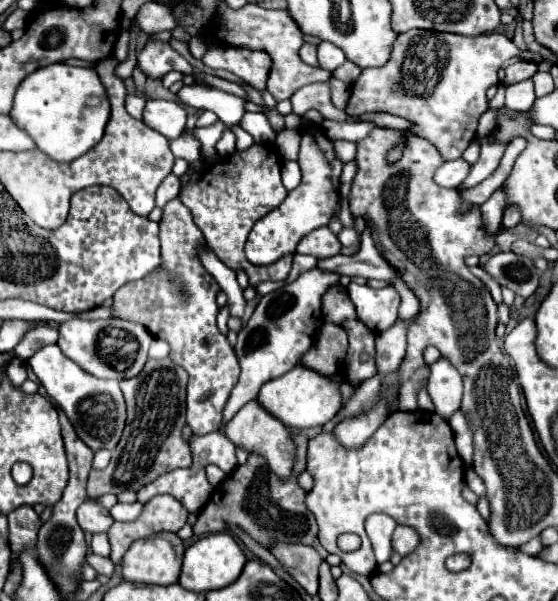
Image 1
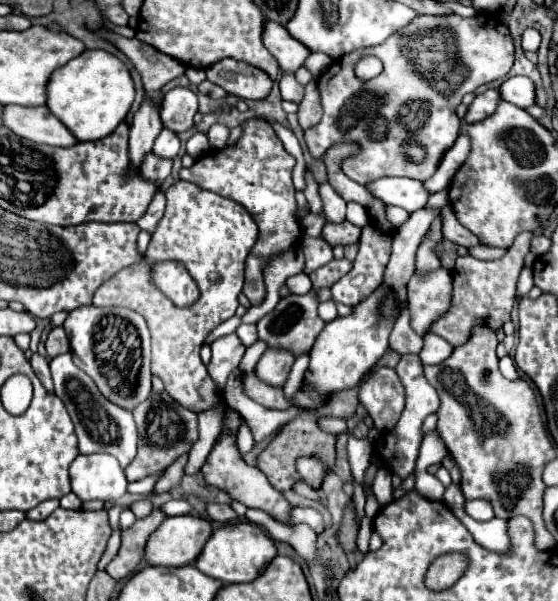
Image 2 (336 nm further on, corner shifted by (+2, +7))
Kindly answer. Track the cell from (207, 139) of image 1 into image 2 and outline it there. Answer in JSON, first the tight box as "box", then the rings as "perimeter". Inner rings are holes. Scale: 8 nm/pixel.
{"box":[152,129,180,159],"perimeter":[[[164,129],[164,131],[158,135],[152,151],[154,151],[158,157],[170,157],[170,159],[176,157],[178,151],[180,151],[180,139],[178,139],[178,135],[176,135],[174,131],[170,131],[170,129]]]}

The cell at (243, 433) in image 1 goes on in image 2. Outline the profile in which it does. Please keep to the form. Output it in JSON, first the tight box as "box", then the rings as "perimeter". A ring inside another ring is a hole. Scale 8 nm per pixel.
{"box":[254,349,294,387],"perimeter":[[[266,349],[254,371],[258,379],[262,379],[264,383],[270,383],[272,387],[282,387],[288,379],[292,363],[294,363],[292,353],[280,349]]]}

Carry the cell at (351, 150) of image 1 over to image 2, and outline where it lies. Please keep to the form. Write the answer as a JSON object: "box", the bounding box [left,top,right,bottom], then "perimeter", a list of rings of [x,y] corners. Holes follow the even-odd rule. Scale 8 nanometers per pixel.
{"box":[320,181,346,223],"perimeter":[[[328,181],[320,185],[320,197],[322,197],[324,213],[326,213],[328,221],[332,221],[332,223],[346,221],[346,201],[336,195],[336,191],[330,187]]]}

